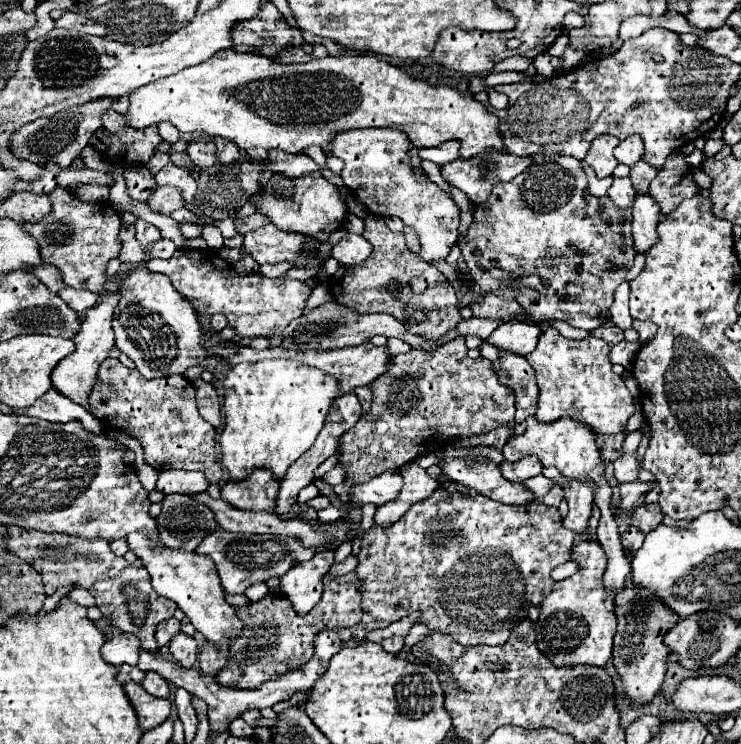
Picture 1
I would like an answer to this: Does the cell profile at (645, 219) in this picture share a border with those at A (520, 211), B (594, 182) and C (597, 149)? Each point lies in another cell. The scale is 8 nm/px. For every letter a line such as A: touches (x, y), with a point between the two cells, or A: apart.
A: touches (631, 232)
B: apart
C: apart

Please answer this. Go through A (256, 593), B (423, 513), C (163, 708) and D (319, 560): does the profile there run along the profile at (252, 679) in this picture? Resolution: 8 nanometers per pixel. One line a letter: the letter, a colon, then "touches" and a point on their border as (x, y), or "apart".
A: touches (260, 599)
B: touches (361, 595)
C: apart
D: touches (312, 607)

